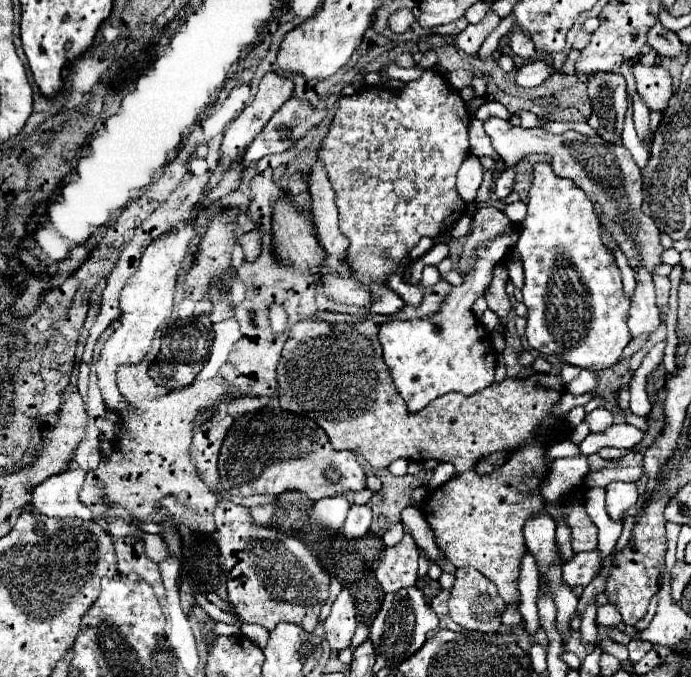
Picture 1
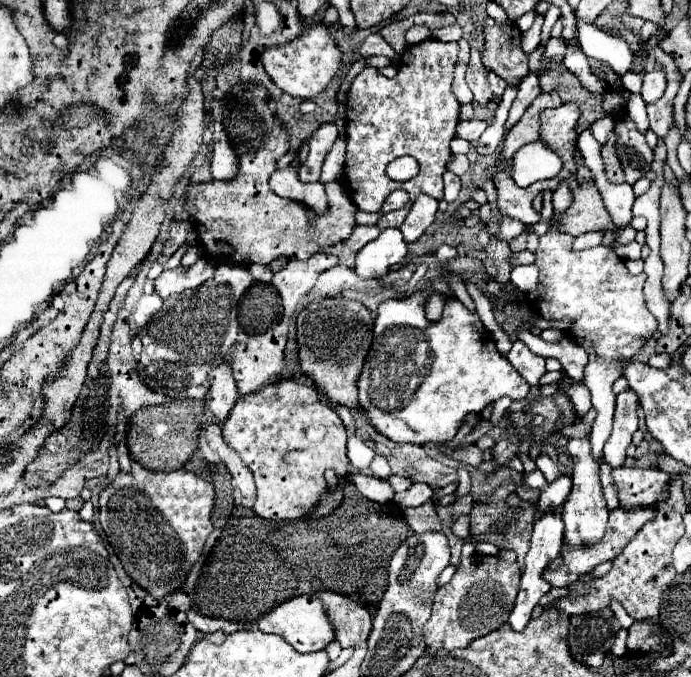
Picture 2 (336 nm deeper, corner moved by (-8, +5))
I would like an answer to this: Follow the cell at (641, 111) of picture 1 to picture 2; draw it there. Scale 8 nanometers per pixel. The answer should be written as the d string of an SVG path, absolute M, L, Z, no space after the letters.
M656 65L652 71L644 73L644 81L642 81L642 99L646 103L656 103L666 89L666 75L664 75L664 67Z

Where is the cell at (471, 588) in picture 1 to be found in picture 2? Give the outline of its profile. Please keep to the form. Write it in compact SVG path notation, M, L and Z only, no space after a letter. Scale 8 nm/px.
M474 553L468 559L460 561L452 581L436 591L432 603L432 615L424 623L424 643L426 653L436 653L440 649L454 651L464 649L472 639L496 631L508 621L512 613L516 591L520 587L520 565L504 561L500 557L488 557Z

